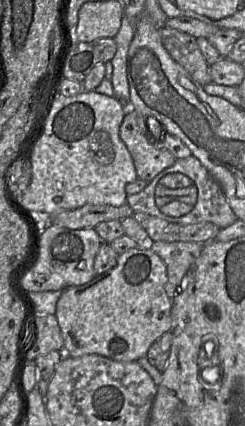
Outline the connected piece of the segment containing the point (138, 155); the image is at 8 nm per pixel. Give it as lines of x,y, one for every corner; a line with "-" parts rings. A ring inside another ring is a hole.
131,107
126,108
119,135
131,154
137,177
147,183
177,160
168,150
157,148
149,142
138,126
136,111

